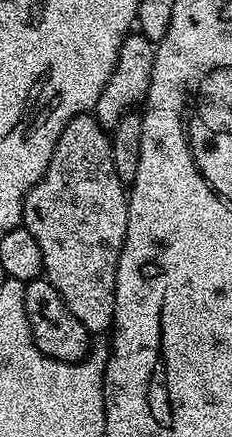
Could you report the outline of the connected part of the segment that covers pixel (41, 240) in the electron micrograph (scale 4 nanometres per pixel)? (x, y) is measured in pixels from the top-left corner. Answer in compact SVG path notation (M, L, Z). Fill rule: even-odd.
M95 114L74 117L58 137L46 173L32 186L30 193L26 193L22 226L31 233L34 241L38 241L38 249L42 249L43 278L58 289L62 301L66 301L66 309L70 309L90 333L104 333L111 328L116 274L122 245L126 241L127 224L128 191L114 169L109 132L96 120Z

